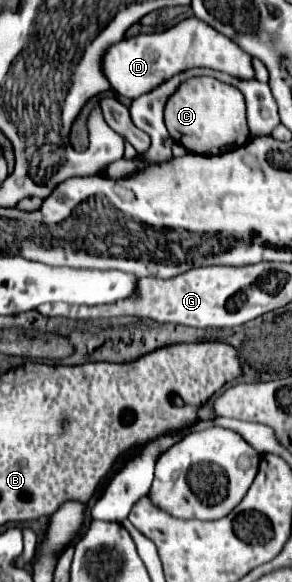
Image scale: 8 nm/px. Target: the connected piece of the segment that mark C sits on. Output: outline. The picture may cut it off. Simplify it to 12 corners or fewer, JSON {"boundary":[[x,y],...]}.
{"boundary":[[212,76],[166,100],[174,142],[196,154],[244,146],[242,92]]}

